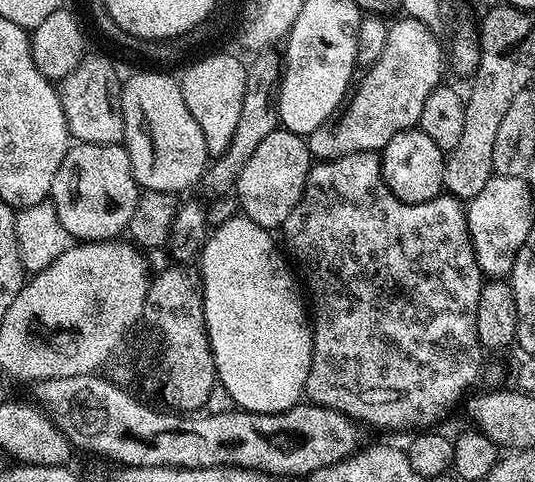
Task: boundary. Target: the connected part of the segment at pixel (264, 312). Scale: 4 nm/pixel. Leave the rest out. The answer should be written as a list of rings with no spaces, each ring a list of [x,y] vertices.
[[[234,217],[208,234],[197,259],[197,270],[202,276],[204,325],[207,326],[218,386],[231,394],[236,408],[270,415],[281,413],[304,398],[311,368],[313,330],[304,288],[293,274],[277,239],[275,244],[271,235],[274,234],[268,228],[257,225],[252,219]]]

